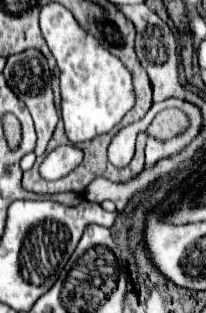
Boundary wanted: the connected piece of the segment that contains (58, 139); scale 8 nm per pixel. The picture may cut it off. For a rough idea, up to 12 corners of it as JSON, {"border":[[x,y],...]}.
{"border":[[59,119],[54,135],[48,143],[45,155],[56,147],[70,143]]}

